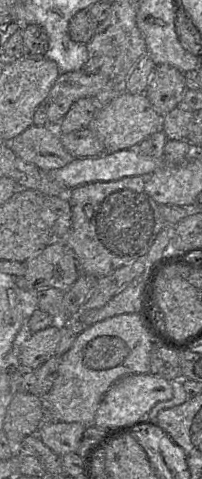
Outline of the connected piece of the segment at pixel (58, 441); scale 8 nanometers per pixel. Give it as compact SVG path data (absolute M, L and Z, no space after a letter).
M45 420L36 434L52 451L64 455L77 451L85 428L79 422Z

